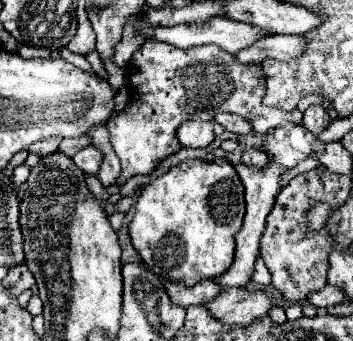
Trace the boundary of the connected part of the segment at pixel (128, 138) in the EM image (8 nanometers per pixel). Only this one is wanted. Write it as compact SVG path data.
M145 40L145 44L133 52L127 66L131 100L129 104L109 120L109 142L121 160L119 184L137 174L151 174L155 166L167 156L175 154L181 144L175 140L175 132L185 120L213 120L221 112L239 114L253 124L255 132L269 132L283 122L301 124L303 114L299 110L283 112L267 108L263 104L265 74L261 64L241 64L233 54L219 46L195 46L181 50L167 42Z

